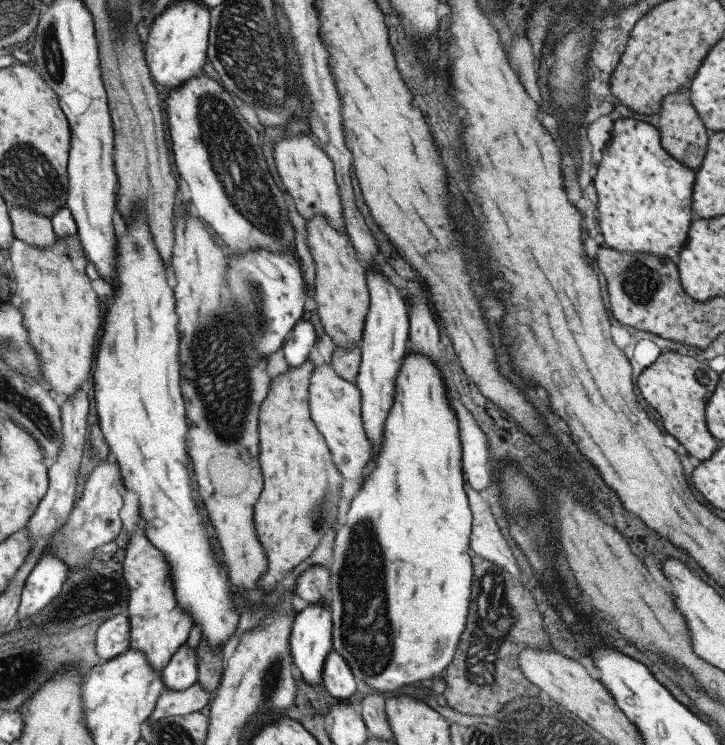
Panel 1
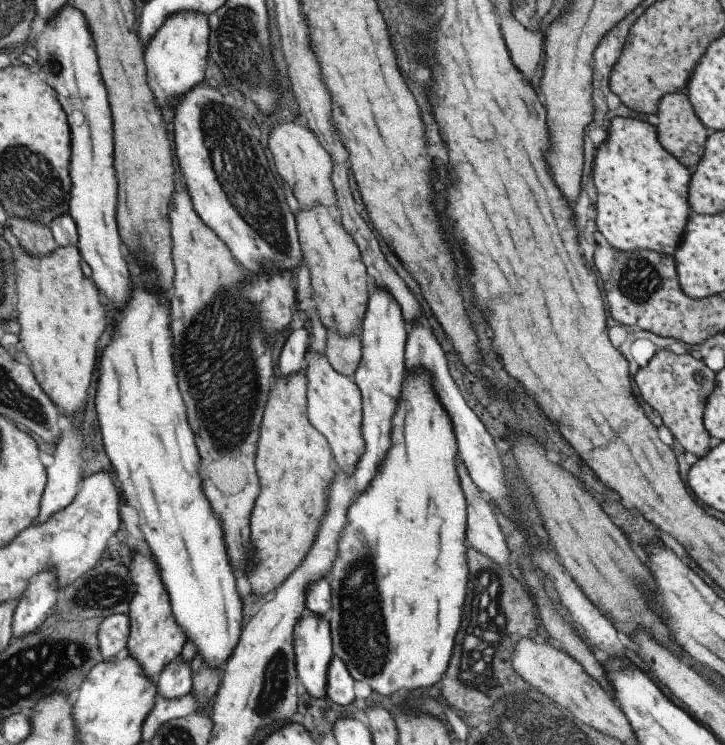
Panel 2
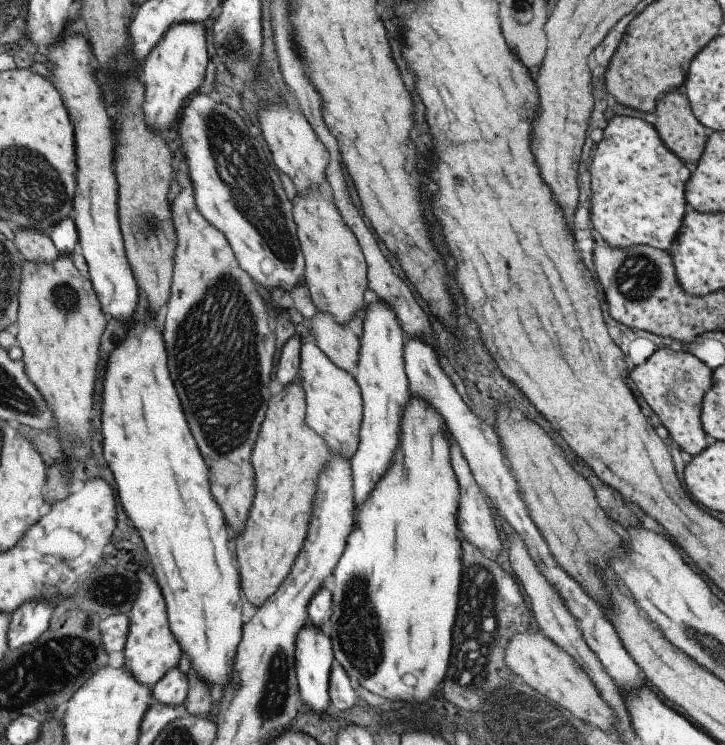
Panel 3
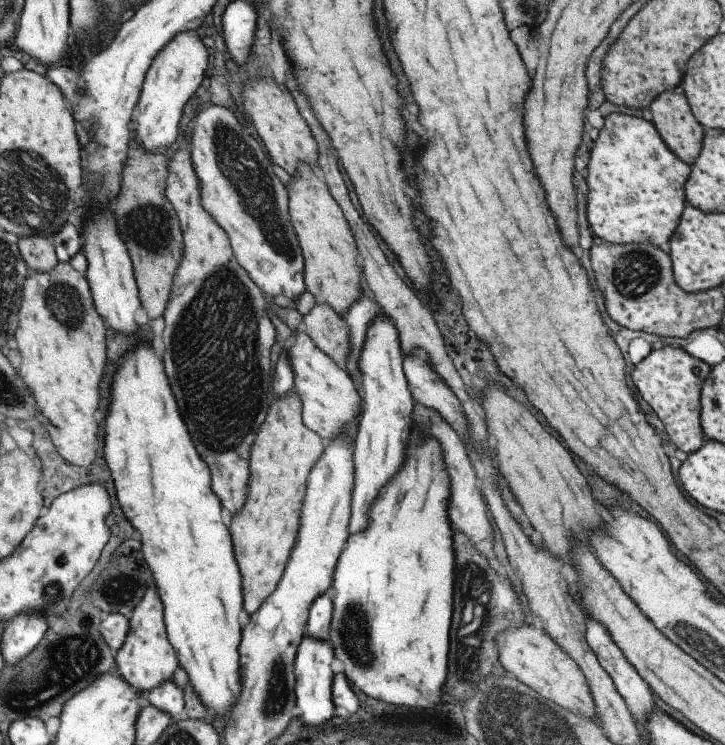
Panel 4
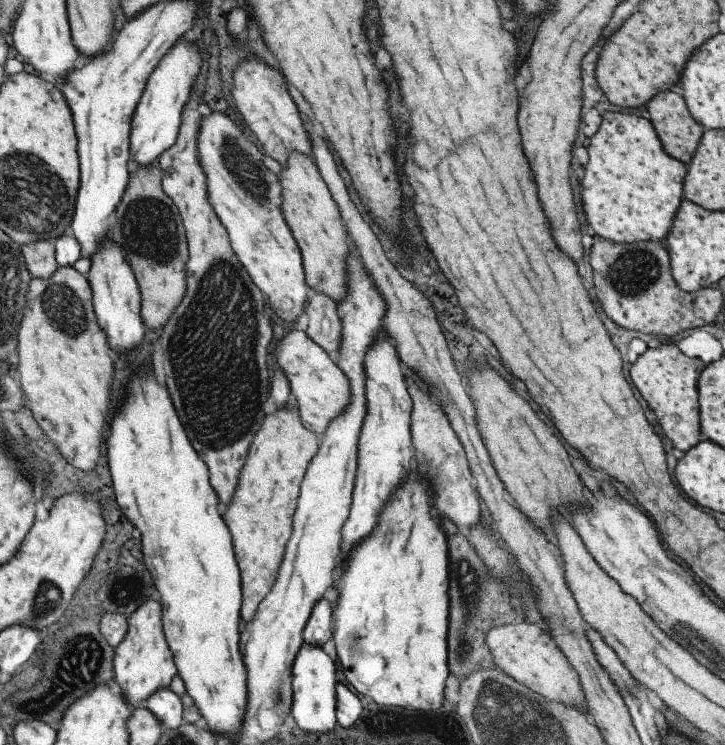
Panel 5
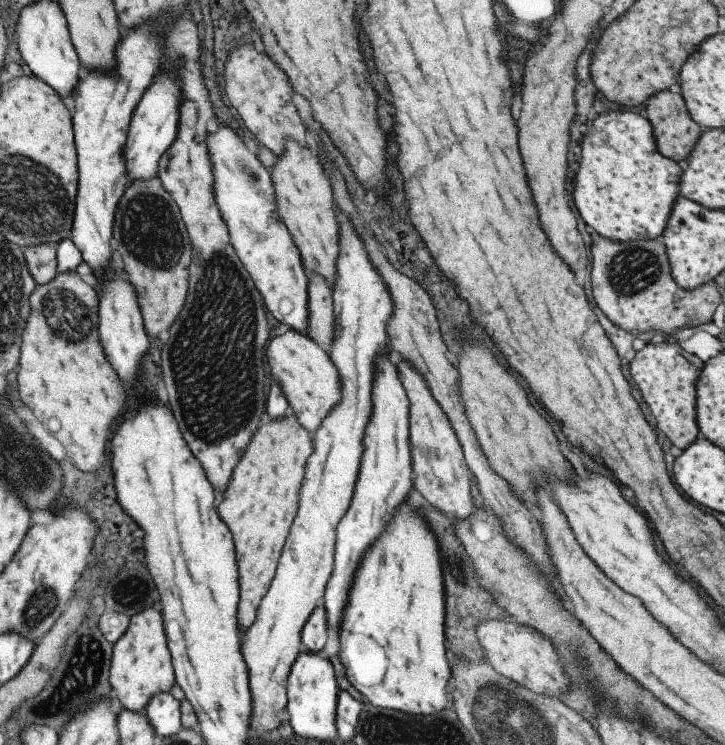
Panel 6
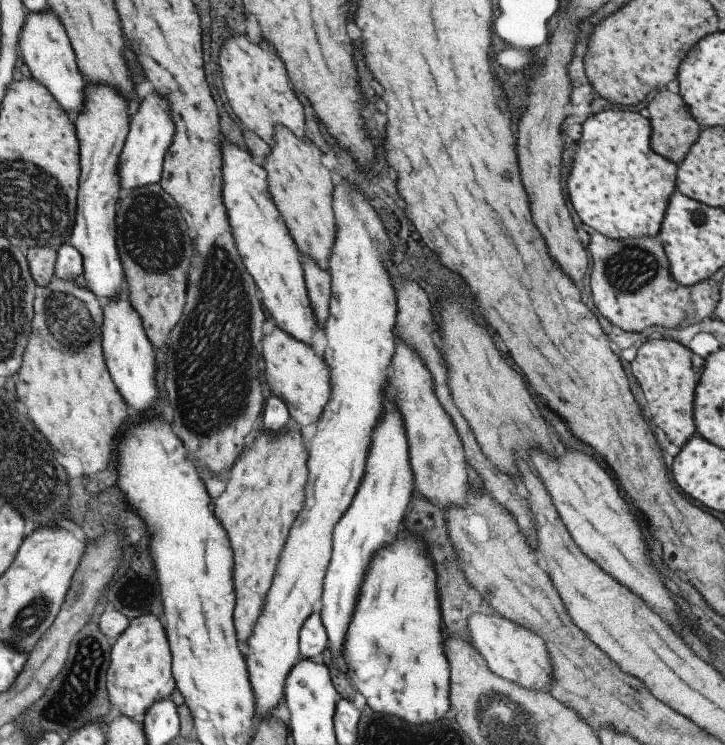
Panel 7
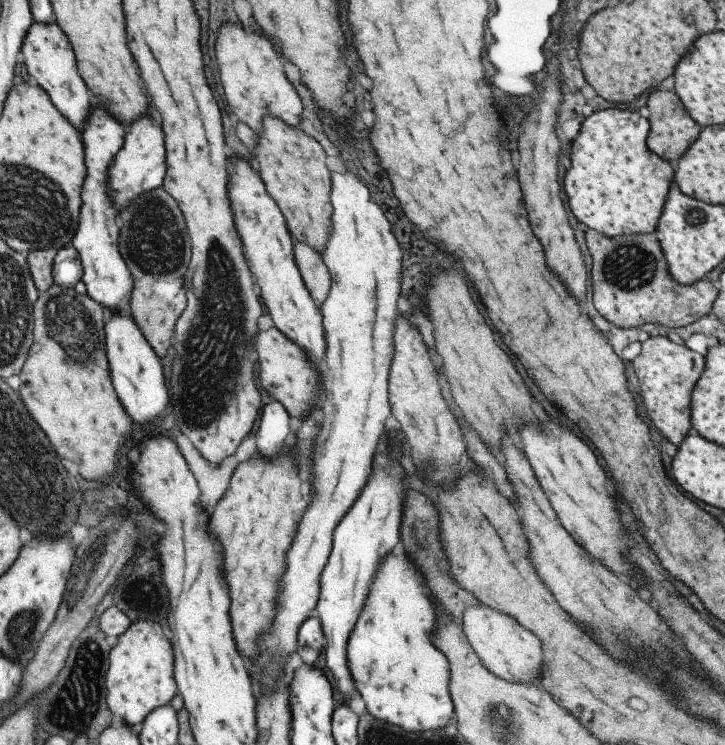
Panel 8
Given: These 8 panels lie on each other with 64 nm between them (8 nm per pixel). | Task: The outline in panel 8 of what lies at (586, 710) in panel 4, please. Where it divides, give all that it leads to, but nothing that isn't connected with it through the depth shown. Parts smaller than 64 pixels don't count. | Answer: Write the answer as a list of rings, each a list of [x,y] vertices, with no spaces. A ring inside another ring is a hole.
[[[470,606],[462,612],[461,628],[473,652],[490,673],[514,683],[531,684],[532,680],[539,678],[541,644],[531,632],[521,628],[513,618],[485,606],[483,608]]]

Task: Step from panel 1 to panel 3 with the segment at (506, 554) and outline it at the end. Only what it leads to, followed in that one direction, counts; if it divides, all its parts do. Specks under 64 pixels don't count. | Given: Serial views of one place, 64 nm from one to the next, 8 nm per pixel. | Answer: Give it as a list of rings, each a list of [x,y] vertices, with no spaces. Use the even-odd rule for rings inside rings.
[[[449,438],[449,444],[451,444],[451,450],[449,450],[449,456],[451,456],[451,468],[455,472],[455,478],[457,478],[457,484],[459,484],[459,514],[457,514],[457,522],[459,522],[459,530],[461,534],[465,536],[465,540],[475,546],[477,550],[481,552],[489,552],[493,556],[497,556],[501,552],[501,542],[495,529],[493,520],[493,507],[489,504],[486,496],[480,489],[480,486],[475,482],[467,462],[463,460],[463,456],[459,456],[459,448],[457,444]]]

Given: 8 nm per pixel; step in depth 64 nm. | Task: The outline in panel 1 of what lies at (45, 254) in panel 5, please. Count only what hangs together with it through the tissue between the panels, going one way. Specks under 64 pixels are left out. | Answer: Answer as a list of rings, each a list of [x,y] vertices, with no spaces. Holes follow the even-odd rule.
[[[7,206],[15,239],[32,247],[48,247],[56,240],[49,218],[25,207]]]

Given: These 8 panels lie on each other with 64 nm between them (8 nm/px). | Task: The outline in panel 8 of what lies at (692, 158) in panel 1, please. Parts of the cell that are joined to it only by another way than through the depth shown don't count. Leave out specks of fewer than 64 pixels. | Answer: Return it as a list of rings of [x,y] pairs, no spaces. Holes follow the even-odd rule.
[[[651,90],[648,92],[647,110],[649,111],[648,133],[646,138],[647,148],[654,152],[661,160],[674,164],[687,150],[687,147],[695,142],[701,127],[687,114],[679,97],[670,91]]]

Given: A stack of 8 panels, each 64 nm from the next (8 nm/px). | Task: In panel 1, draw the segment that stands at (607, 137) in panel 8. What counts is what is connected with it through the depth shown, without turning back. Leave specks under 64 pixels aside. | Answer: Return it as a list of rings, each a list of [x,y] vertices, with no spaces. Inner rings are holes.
[[[632,118],[617,119],[606,145],[602,158],[597,164],[592,183],[596,190],[598,224],[605,244],[622,253],[649,253],[667,257],[675,264],[687,238],[688,228],[693,220],[690,207],[695,172],[676,161],[660,143],[658,130],[648,123]]]

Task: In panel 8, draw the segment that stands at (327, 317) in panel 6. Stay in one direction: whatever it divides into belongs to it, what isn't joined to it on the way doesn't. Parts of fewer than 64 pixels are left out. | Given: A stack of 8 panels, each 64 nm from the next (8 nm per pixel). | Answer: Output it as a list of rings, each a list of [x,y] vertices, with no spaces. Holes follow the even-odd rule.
[[[293,238],[292,251],[303,284],[320,310],[321,303],[325,300],[330,286],[329,271],[315,251]]]

